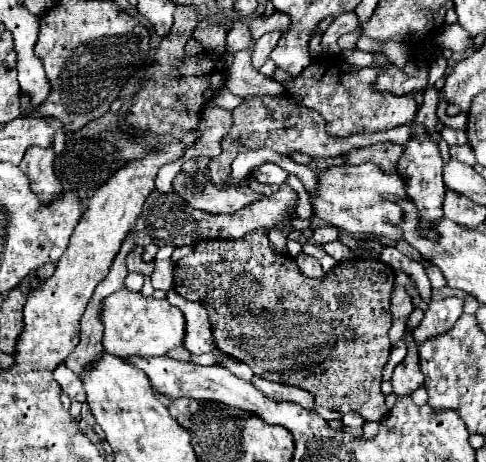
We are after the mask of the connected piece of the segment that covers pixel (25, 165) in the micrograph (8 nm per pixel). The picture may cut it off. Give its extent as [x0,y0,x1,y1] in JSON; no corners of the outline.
[20,147,62,203]

